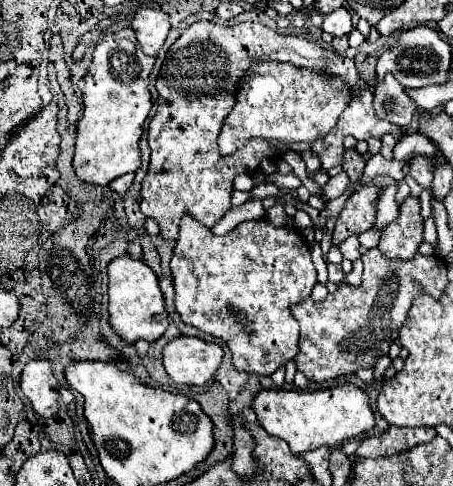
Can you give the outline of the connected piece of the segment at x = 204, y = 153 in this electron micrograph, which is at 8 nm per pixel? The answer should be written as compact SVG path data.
M206 20L194 22L166 52L156 78L158 110L148 124L148 144L152 156L140 188L140 212L146 218L154 218L158 222L164 240L178 238L178 224L186 214L206 228L214 226L224 216L224 208L230 208L232 180L242 172L258 172L264 158L278 158L270 142L262 138L254 138L240 152L222 158L218 144L214 142L214 130L208 130L210 124L220 120L222 108L232 108L236 104L234 98L238 84L246 76L250 64L258 60L290 62L296 68L308 68L344 78L344 86L350 90L350 102L346 110L340 114L338 124L324 138L318 138L310 144L310 150L316 152L322 162L322 170L328 171L342 163L344 136L370 140L382 138L390 132L396 140L402 138L398 126L374 114L372 92L366 82L360 82L352 58L338 56L332 48L324 48L322 44L314 44L298 36L282 36L260 22L242 22L236 26L220 26Z

